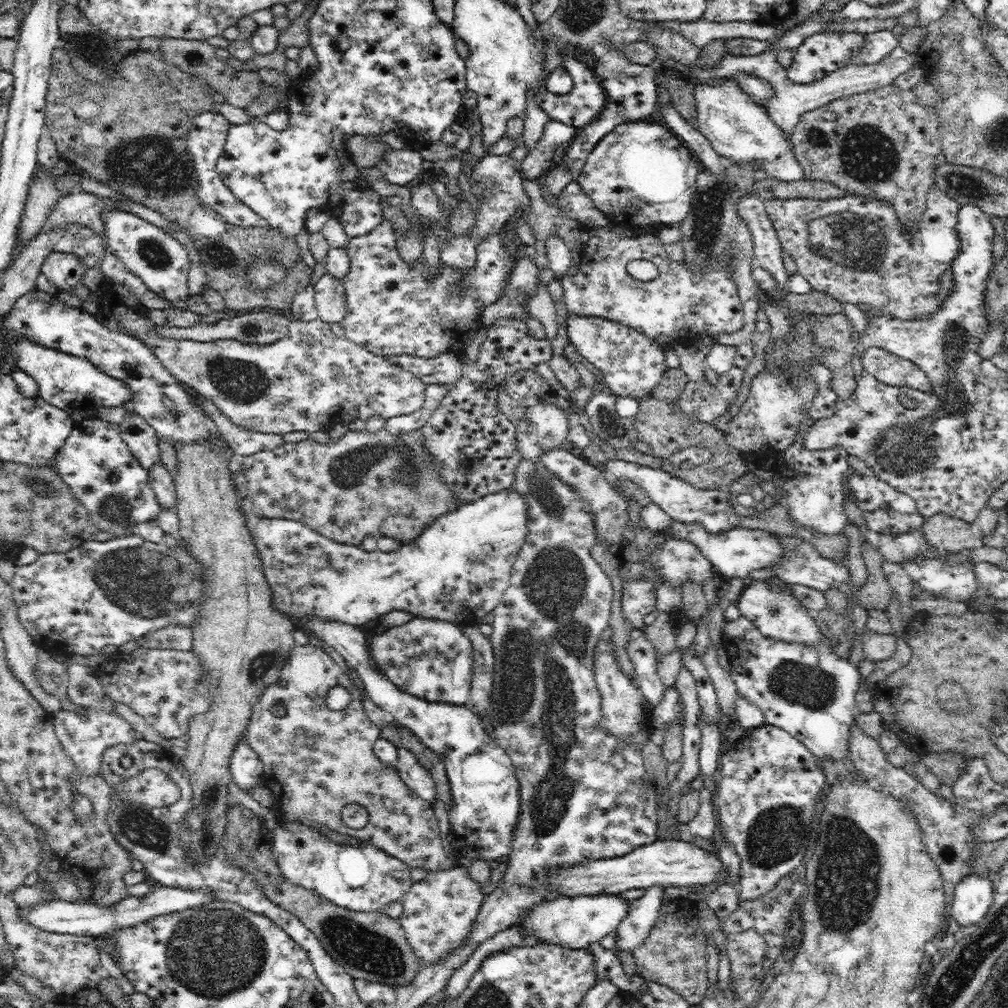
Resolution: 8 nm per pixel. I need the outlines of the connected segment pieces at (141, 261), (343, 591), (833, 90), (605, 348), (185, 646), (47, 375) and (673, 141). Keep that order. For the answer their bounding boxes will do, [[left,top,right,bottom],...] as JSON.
[[101,205,193,310],[252,487,528,626],[690,45,918,139],[567,314,669,401],[137,623,193,651],[9,337,132,419],[576,120,701,234]]

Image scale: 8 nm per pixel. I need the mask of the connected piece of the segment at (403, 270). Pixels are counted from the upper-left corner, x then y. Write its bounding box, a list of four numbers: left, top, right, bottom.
[341,219,515,359]

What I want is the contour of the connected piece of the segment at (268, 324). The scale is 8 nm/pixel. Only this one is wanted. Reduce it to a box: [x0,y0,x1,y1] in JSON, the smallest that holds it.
[153,312,290,344]

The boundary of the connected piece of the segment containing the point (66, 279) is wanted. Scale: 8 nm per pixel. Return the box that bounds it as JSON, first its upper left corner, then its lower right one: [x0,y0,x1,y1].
[41,252,87,294]

